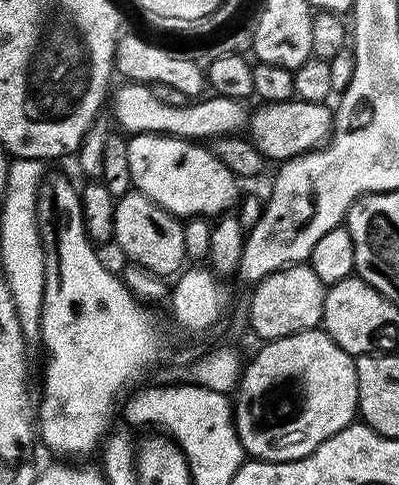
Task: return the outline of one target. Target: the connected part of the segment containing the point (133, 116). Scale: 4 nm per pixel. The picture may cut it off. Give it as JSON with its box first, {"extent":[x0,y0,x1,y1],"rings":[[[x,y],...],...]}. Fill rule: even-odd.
{"extent":[111,84,247,143],"rings":[[[121,84],[125,85],[119,86],[114,93],[113,90],[111,93],[114,117],[112,120],[114,122],[117,120],[126,134],[160,133],[166,137],[180,137],[194,143],[205,143],[212,137],[231,137],[240,134],[246,128],[247,109],[246,113],[244,109],[246,106],[235,99],[209,95],[183,107],[167,107],[167,103],[162,103],[148,84]]]}

